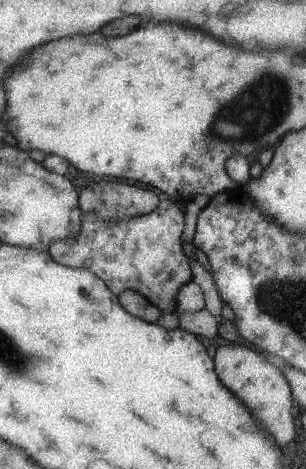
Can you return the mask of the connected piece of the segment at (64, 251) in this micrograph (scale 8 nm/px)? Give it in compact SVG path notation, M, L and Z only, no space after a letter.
M161 196L153 211L127 220L105 220L104 222L103 218L93 212L85 212L80 220L80 231L73 238L52 242L47 252L55 263L94 272L115 295L123 290L136 291L160 309L161 313L168 313L176 308L174 297L178 289L191 280L188 257L183 255L183 249L179 243L181 231L183 231L181 211L173 201L169 201L169 197Z

